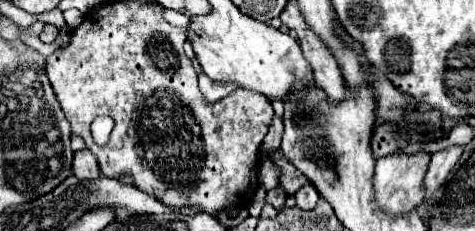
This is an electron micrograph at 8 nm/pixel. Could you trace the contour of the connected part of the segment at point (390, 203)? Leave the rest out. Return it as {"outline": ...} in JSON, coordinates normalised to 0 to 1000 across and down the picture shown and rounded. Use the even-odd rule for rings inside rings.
{"outline":[[[880,654],[872,671],[834,662],[821,680],[796,688],[792,758],[787,758],[787,818],[792,818],[792,870],[796,870],[800,905],[834,931],[834,922],[859,922],[876,887],[884,887],[893,861],[888,784],[897,766],[901,714],[905,714],[905,662],[897,662],[897,654]]]}

